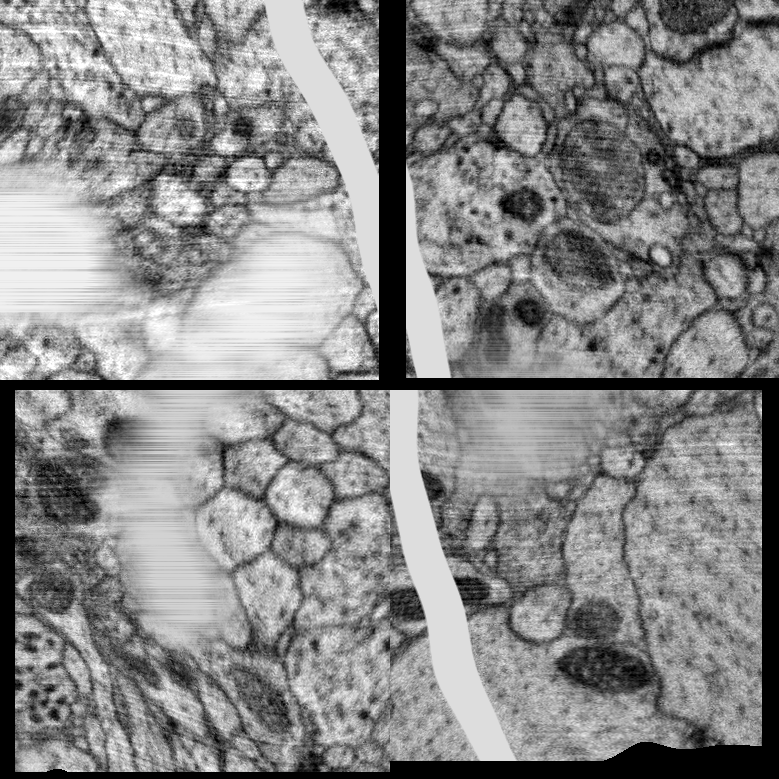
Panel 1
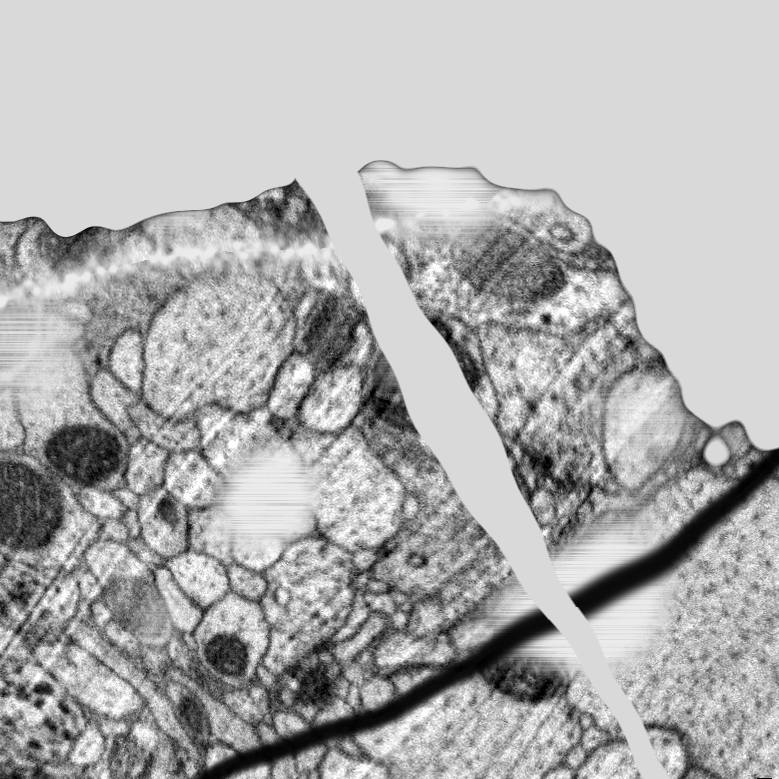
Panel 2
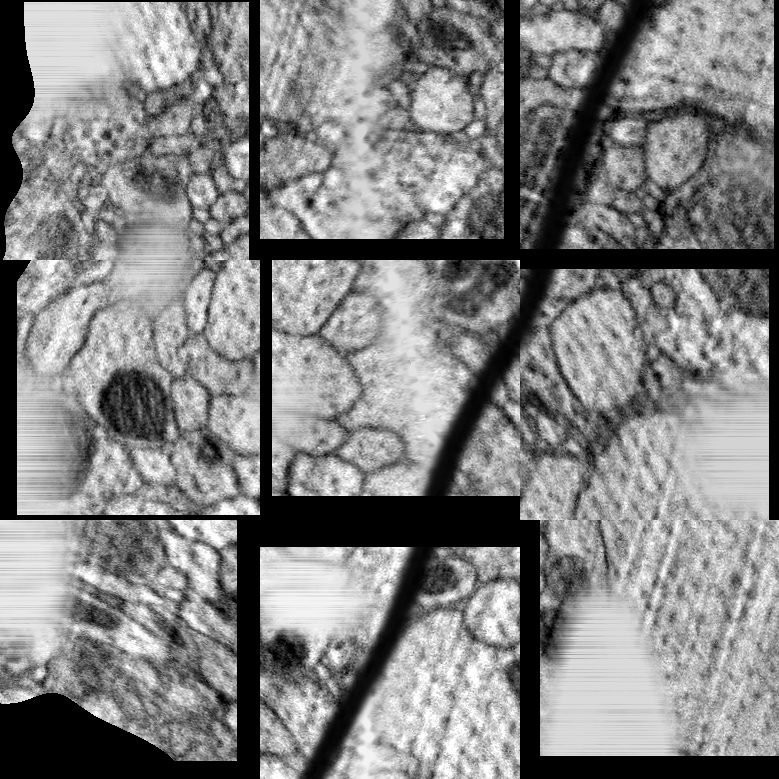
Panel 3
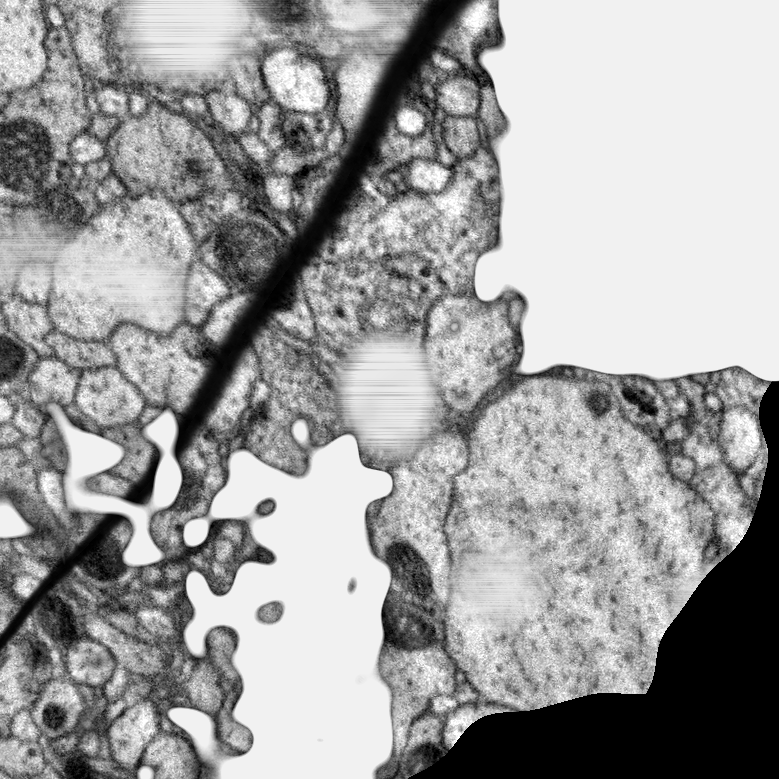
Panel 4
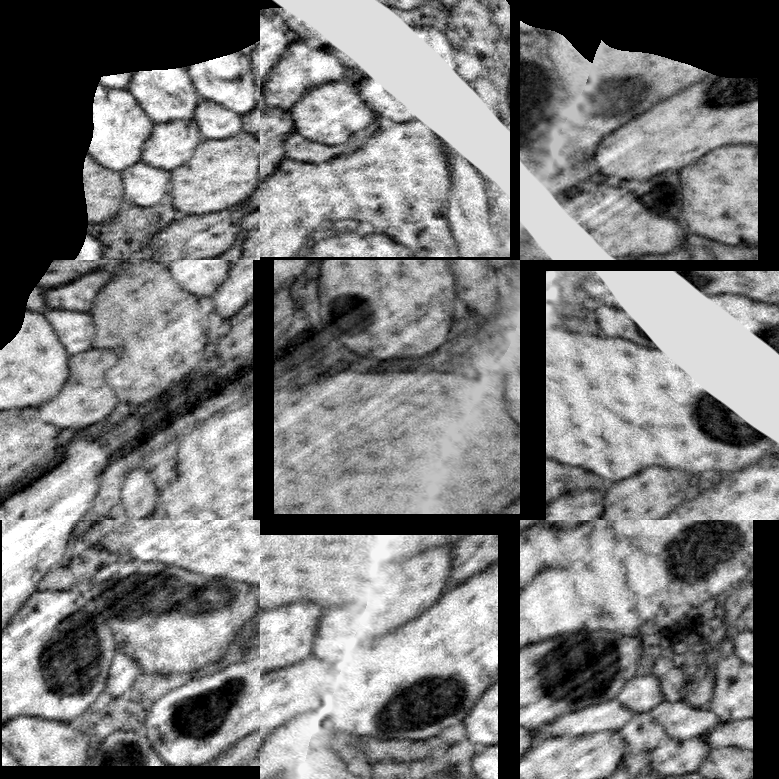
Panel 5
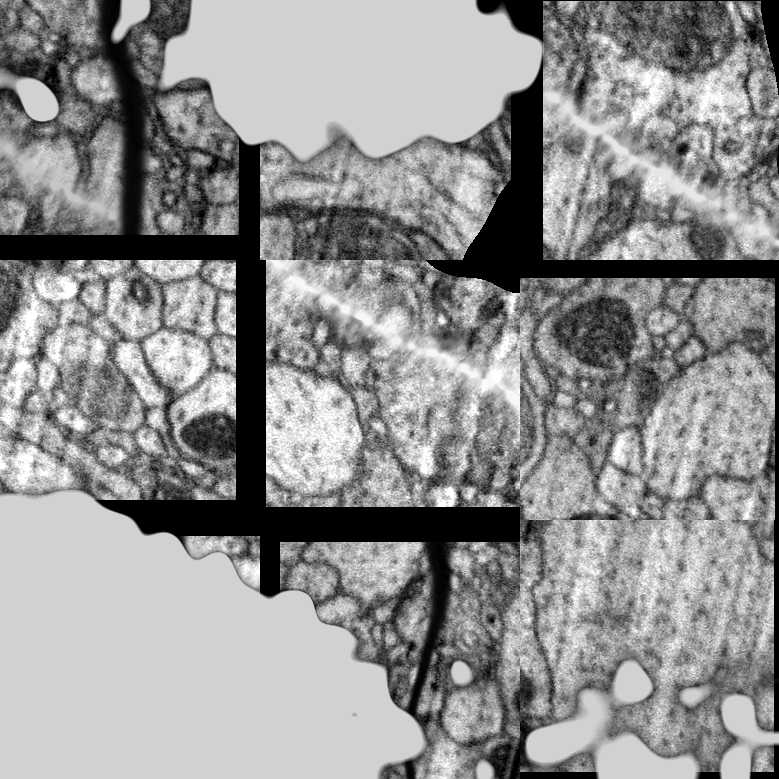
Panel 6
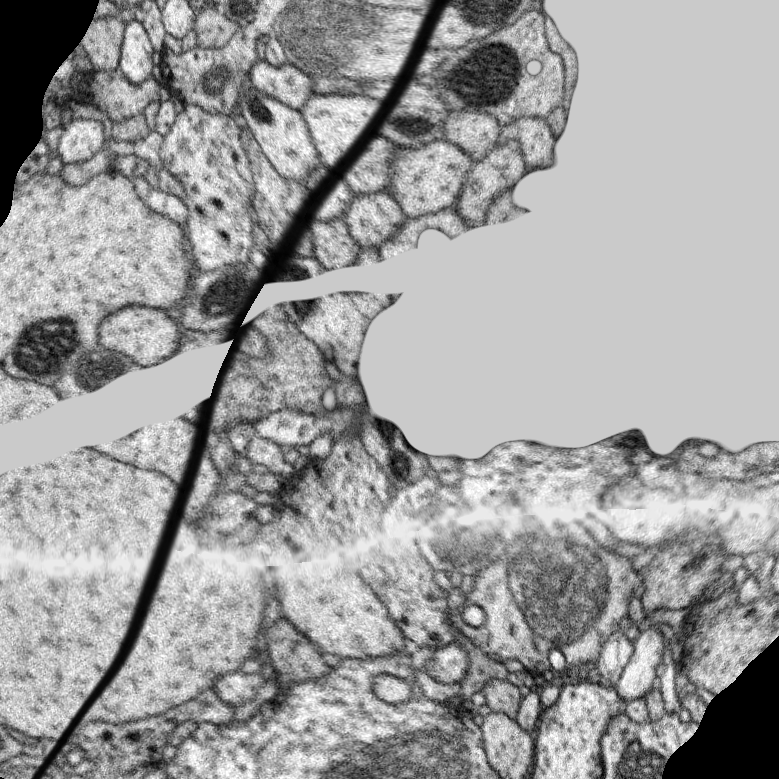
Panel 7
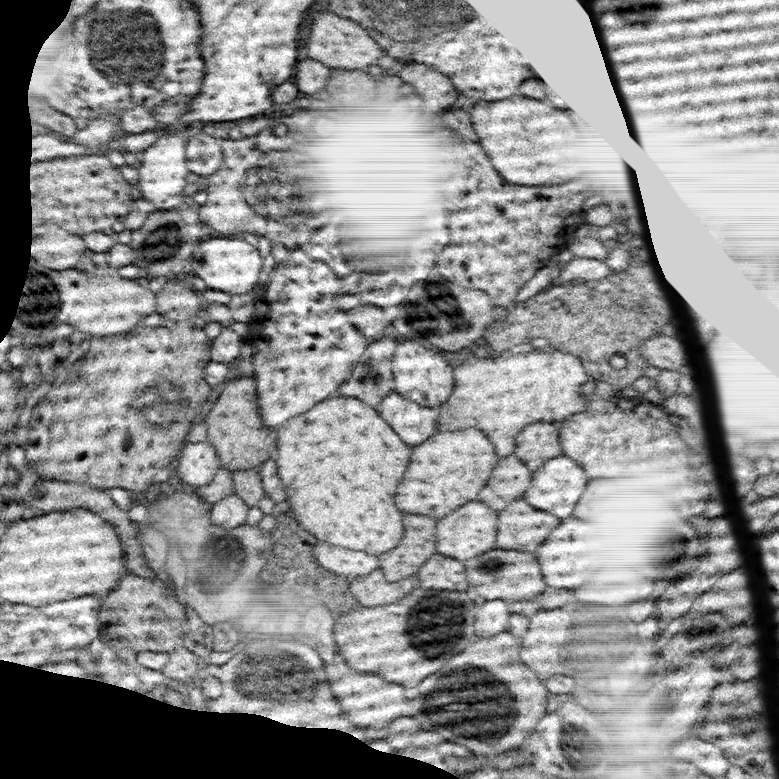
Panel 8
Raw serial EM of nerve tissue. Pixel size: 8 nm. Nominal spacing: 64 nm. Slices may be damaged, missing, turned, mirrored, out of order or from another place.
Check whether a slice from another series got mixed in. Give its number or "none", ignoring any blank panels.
5

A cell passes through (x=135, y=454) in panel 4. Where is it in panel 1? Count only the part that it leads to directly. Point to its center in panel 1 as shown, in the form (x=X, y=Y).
(x=252, y=465)

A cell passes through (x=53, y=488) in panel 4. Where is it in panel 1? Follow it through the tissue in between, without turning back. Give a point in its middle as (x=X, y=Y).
(x=232, y=623)

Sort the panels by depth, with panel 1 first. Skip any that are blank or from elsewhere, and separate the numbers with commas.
1, 7, 3, 8, 2, 6, 4

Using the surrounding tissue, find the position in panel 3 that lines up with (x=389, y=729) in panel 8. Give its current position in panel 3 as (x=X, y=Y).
(x=22, y=369)

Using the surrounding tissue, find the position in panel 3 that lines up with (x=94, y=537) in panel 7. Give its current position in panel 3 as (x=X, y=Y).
(x=674, y=565)

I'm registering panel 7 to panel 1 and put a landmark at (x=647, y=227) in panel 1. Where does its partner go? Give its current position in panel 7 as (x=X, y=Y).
(x=501, y=617)

